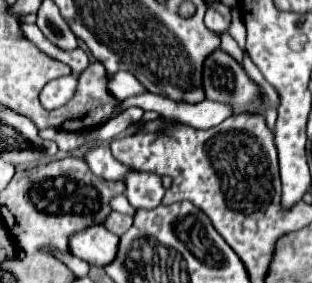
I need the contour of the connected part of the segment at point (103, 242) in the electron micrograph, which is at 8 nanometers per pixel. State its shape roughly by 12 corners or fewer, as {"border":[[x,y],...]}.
{"border":[[103,225],[69,237],[69,251],[103,267],[117,255],[119,237]]}

